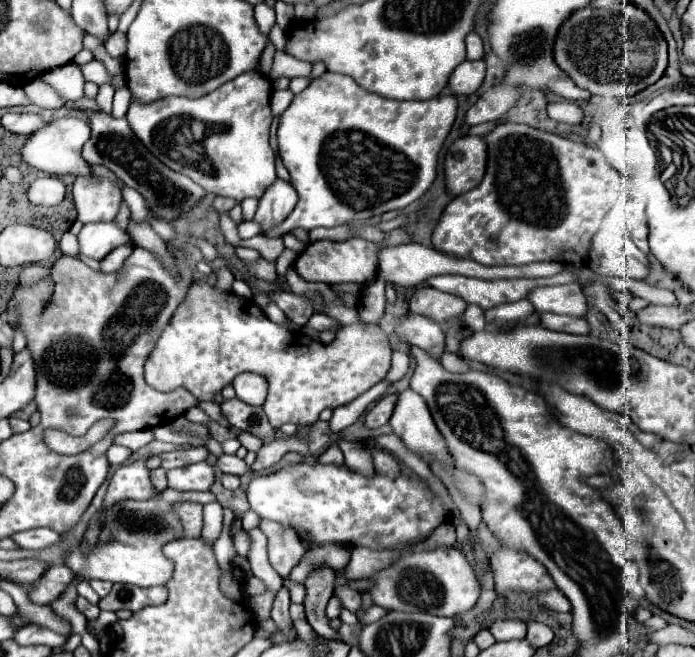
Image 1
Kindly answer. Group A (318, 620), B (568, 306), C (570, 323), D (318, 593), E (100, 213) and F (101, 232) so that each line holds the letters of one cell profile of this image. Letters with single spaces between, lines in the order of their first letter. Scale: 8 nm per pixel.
A D
B
C
E
F

